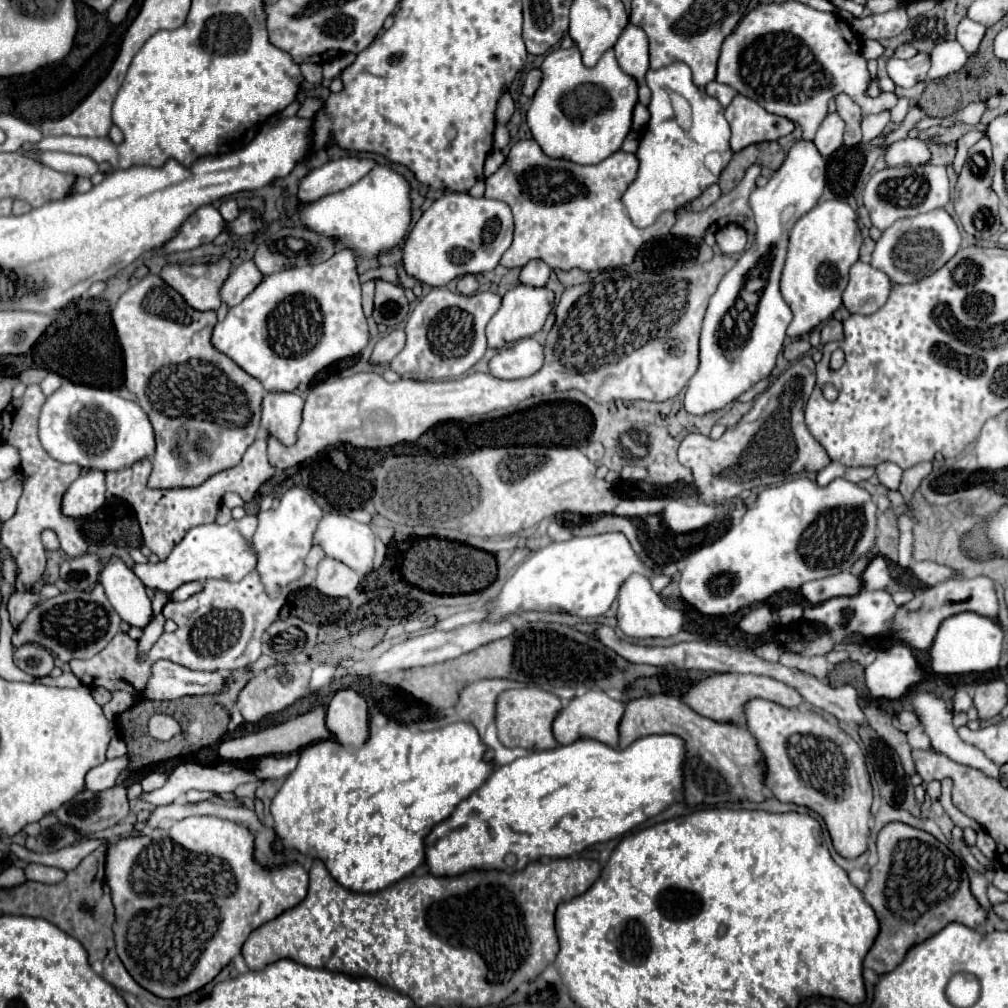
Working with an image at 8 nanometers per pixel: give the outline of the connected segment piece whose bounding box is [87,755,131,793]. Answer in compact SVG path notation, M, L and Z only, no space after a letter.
M123 755L123 757L109 759L109 761L93 767L87 773L87 789L99 793L99 791L105 791L105 789L115 787L117 777L121 775L121 771L125 771L129 767L129 763L131 763L131 757L129 755Z

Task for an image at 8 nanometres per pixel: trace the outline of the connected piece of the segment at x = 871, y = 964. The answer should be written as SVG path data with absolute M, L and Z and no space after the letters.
M889 823L877 837L879 863L863 889L865 901L875 909L881 933L863 965L877 975L891 973L913 945L939 933L947 923L963 923L971 929L987 923L987 911L973 897L963 861L933 835L905 823Z

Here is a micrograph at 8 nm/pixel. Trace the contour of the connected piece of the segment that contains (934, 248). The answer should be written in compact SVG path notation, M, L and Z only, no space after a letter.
M933 209L911 219L899 219L885 229L871 255L871 265L881 269L893 283L915 283L941 269L959 251L959 245L961 233L953 217L945 209Z

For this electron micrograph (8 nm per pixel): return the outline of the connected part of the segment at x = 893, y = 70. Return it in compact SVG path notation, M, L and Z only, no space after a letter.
M917 53L911 59L895 59L891 57L887 63L889 77L899 87L913 87L919 81L927 79L927 69L931 67L931 55L929 53Z

